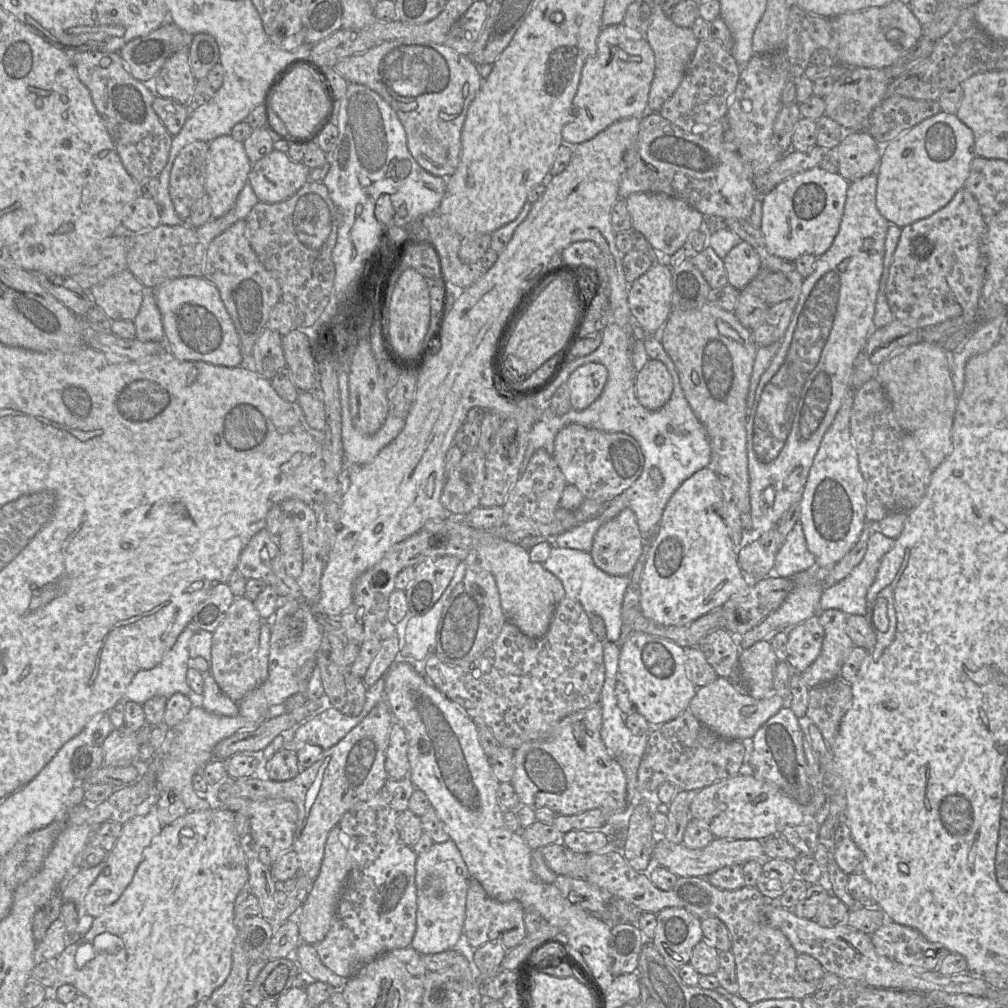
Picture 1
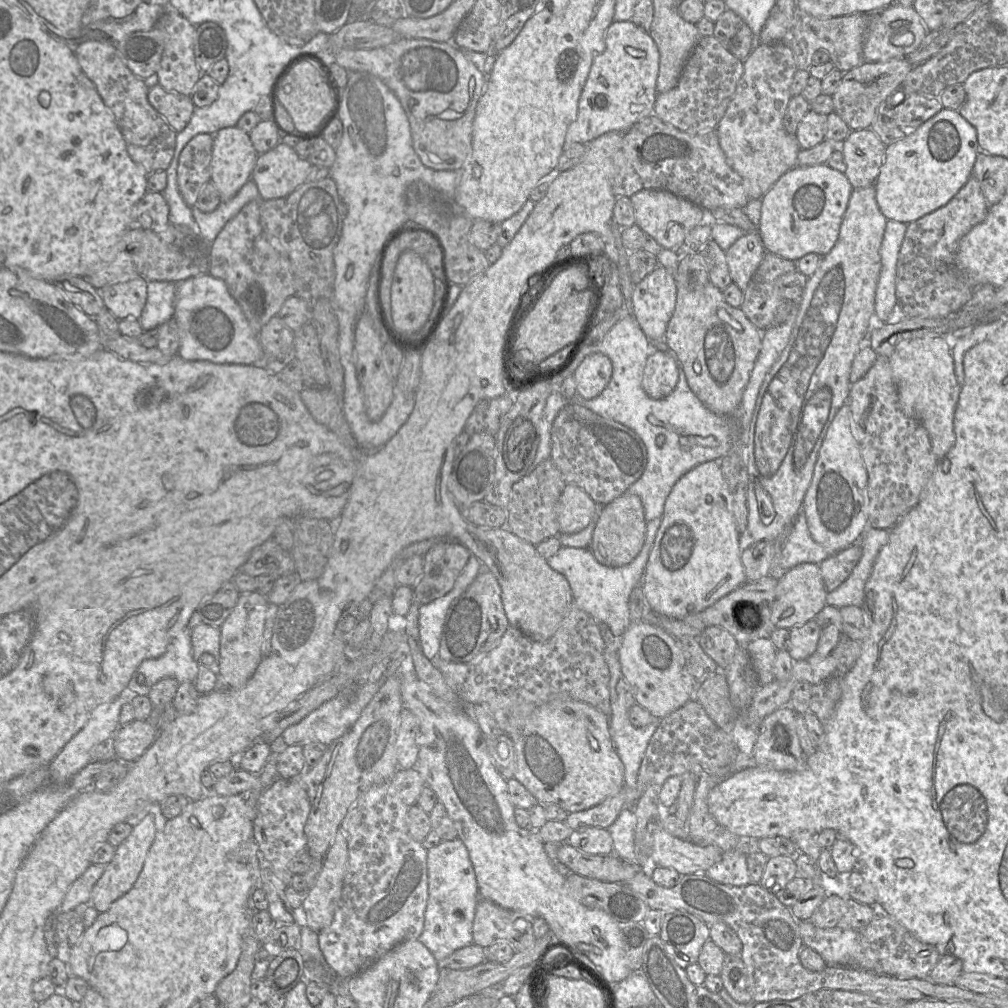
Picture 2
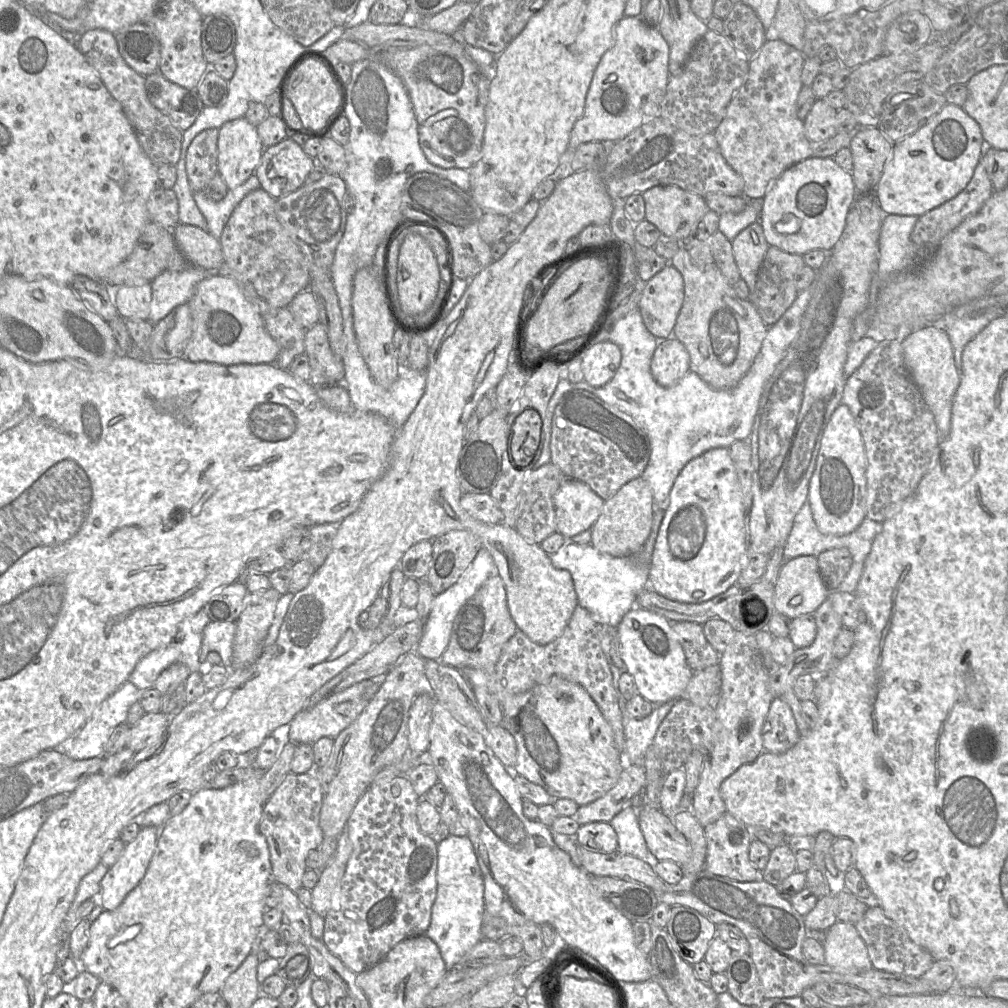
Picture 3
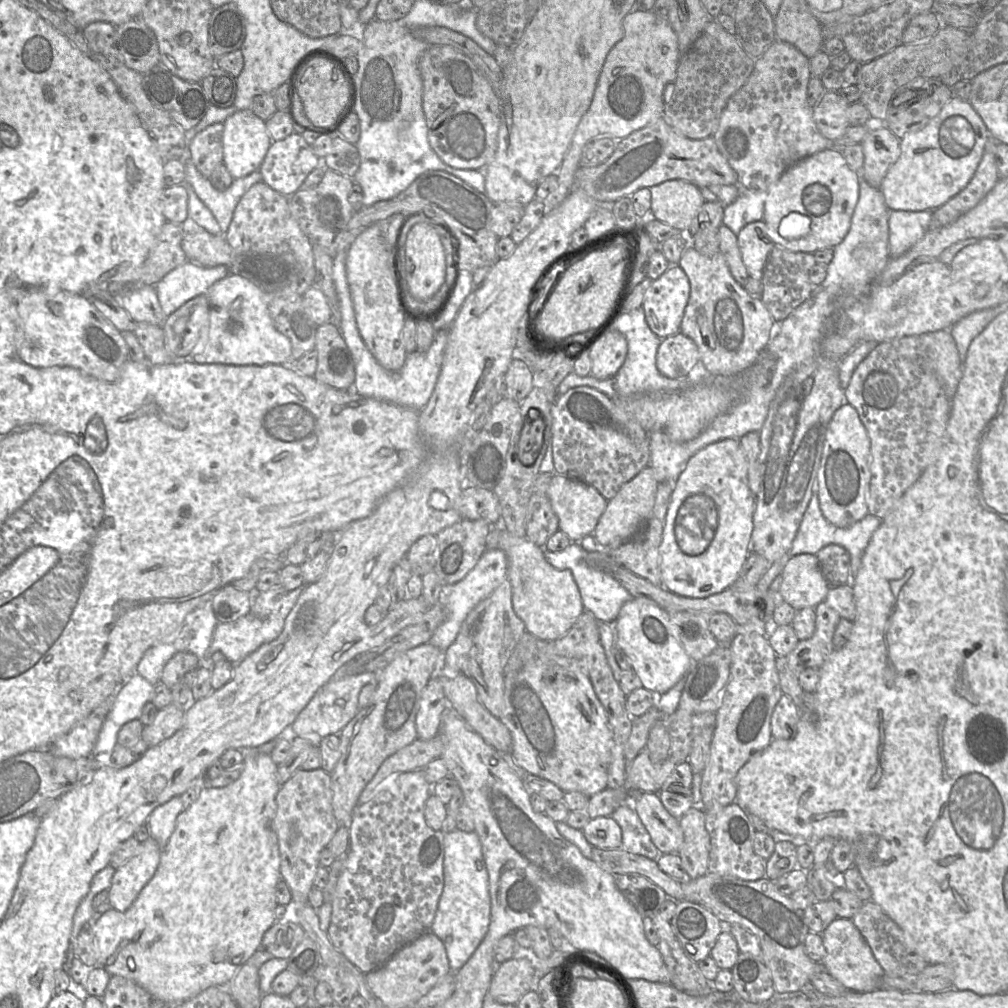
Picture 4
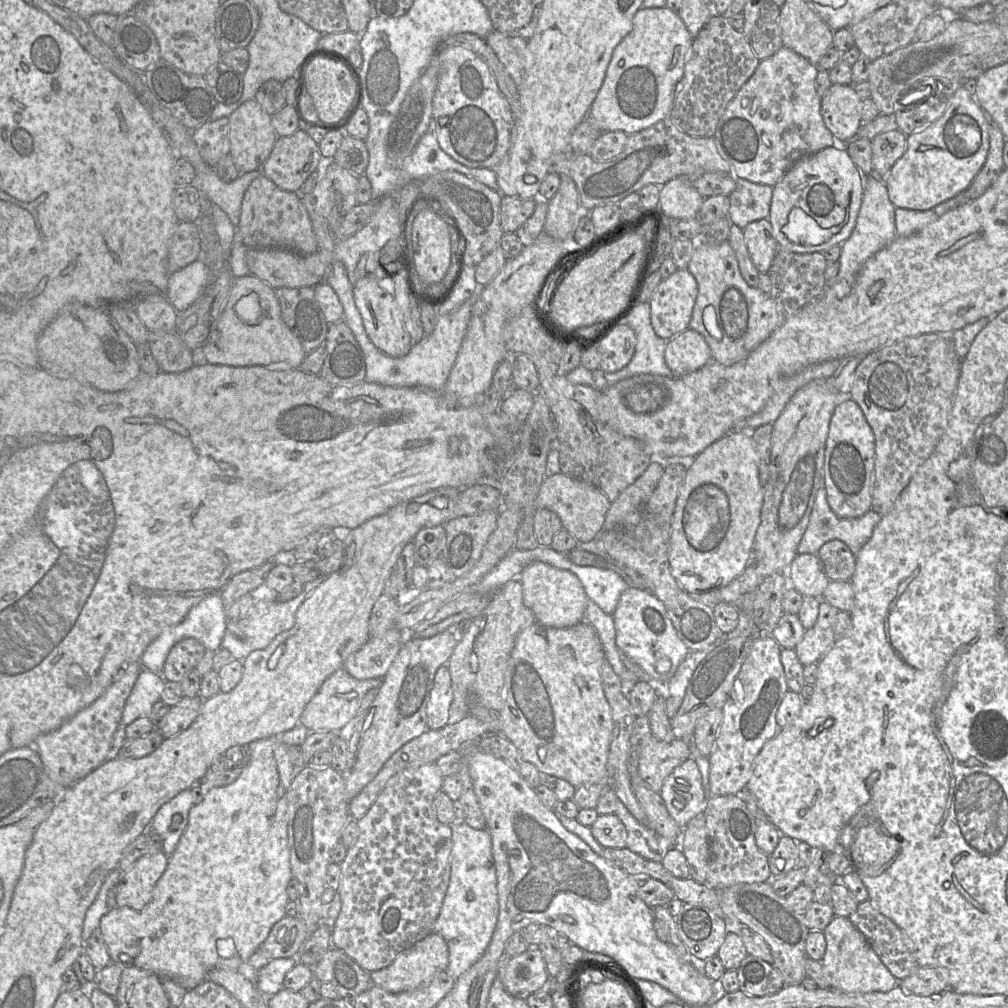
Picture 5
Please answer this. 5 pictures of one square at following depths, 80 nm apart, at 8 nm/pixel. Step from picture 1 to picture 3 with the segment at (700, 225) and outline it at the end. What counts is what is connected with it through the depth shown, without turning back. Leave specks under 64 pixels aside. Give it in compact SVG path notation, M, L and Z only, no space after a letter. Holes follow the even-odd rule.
M676 185L654 186L644 191L642 196L645 202L645 220L656 226L663 236L678 241L686 239L692 228L709 210L703 197Z

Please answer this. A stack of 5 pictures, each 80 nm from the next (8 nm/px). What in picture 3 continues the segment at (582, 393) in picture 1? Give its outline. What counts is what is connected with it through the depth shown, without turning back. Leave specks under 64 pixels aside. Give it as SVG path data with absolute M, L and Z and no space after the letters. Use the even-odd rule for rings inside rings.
M612 342L593 344L582 354L581 370L584 381L592 387L601 387L615 375L621 362L620 348Z

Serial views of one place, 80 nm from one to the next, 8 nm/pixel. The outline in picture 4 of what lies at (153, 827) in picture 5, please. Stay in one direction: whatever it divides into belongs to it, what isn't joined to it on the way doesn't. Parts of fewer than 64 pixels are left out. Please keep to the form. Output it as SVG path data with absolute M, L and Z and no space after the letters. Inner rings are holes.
M175 796L166 803L157 807L148 817L146 827L151 837L163 848L173 834L176 821L184 806L180 796Z

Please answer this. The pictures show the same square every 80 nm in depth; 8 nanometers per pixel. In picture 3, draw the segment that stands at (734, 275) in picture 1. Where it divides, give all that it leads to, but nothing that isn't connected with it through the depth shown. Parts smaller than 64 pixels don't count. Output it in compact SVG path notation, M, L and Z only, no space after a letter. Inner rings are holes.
M759 221L749 225L732 241L733 256L741 279L751 292L755 288L759 269L769 247Z

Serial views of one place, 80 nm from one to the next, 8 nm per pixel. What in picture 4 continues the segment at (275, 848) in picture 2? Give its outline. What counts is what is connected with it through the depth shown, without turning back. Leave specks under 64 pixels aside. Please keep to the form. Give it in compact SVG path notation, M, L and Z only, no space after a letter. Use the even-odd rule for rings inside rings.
M299 769L276 795L276 813L271 828L276 833L280 853L280 874L291 889L295 903L308 903L308 894L319 867L320 853L340 828L333 813L331 776L323 769Z

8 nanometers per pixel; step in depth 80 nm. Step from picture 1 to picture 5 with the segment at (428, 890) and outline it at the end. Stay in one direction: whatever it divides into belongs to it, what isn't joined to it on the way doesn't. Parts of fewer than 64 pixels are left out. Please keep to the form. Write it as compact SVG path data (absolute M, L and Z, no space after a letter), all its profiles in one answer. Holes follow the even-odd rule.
M464 823L452 825L450 880L440 913L432 932L439 934L447 943L449 963L447 971L458 978L475 964L486 951L493 936L499 914L497 873L492 854L492 839L488 830L474 829Z

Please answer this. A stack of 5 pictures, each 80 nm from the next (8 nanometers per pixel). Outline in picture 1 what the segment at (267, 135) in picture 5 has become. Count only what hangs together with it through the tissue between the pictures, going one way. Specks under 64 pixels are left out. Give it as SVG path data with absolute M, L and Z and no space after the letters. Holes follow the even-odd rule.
M223 135L209 143L206 165L205 193L210 198L211 218L219 218L227 214L234 206L240 191L248 182L252 168L243 142L235 140L231 135Z

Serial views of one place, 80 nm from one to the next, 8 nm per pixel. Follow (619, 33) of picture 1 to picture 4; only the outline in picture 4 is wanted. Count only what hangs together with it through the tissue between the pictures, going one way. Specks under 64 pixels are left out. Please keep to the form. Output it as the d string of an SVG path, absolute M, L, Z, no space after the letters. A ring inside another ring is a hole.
M631 10L623 19L623 28L624 36L609 51L592 103L581 118L555 173L557 187L544 200L545 214L560 205L575 186L575 173L579 168L582 150L590 139L600 136L621 140L663 117L665 93L676 79L681 59L677 35L667 18L657 15L653 10Z

